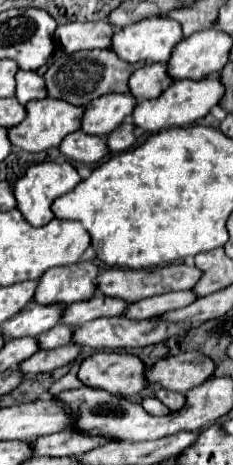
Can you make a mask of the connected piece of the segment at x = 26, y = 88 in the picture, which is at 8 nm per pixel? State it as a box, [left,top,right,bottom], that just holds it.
[16,71,46,105]

